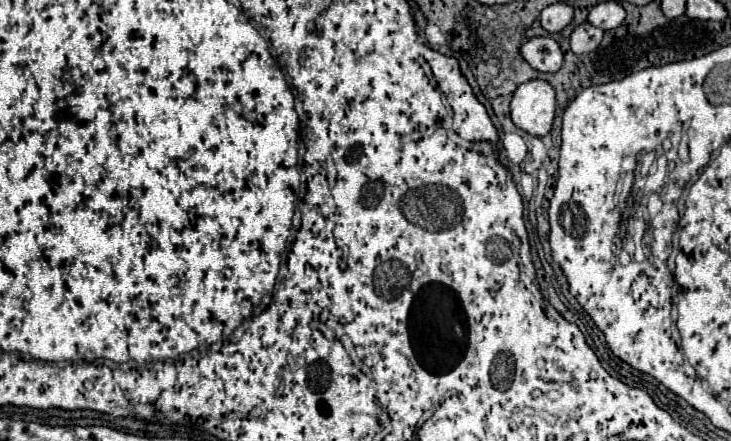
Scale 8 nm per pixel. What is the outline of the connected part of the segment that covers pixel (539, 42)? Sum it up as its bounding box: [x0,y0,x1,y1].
[520,37,562,73]

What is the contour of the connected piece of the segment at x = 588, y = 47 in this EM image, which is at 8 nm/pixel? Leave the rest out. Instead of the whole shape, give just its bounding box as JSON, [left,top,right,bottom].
[570,23,602,55]

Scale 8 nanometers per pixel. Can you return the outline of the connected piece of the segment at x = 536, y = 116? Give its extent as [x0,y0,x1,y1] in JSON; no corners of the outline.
[510,79,554,137]

